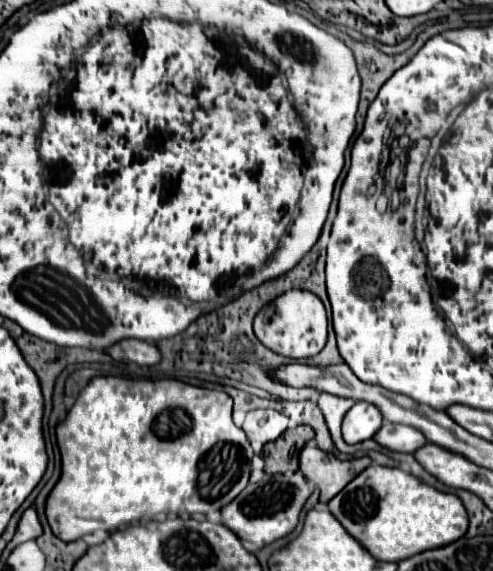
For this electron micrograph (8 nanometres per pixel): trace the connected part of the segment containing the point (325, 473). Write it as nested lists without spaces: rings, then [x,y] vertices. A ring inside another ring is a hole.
[[[303,447],[301,455],[299,455],[299,469],[309,483],[315,483],[319,487],[321,503],[331,501],[365,467],[369,467],[367,457],[339,461],[331,453],[321,451],[319,447]]]

